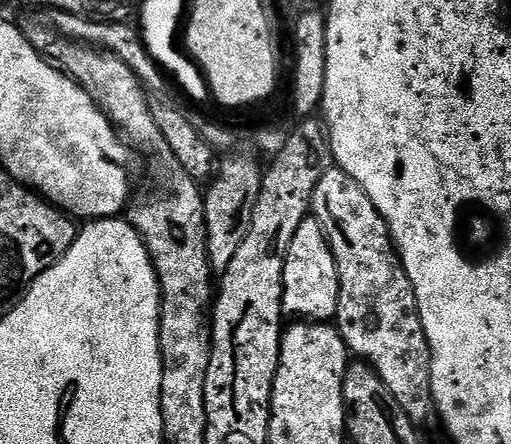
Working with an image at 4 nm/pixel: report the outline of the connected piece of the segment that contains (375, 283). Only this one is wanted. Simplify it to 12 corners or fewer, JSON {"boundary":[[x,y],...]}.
{"boundary":[[341,168],[311,215],[336,259],[334,327],[418,426],[432,355],[374,202]]}

